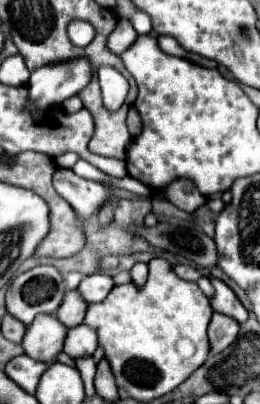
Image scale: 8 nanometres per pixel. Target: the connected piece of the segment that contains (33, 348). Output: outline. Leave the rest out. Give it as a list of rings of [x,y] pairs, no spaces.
[[[39,315],[31,327],[27,327],[21,345],[31,359],[53,363],[63,349],[65,335],[67,329],[55,319],[55,315]]]

